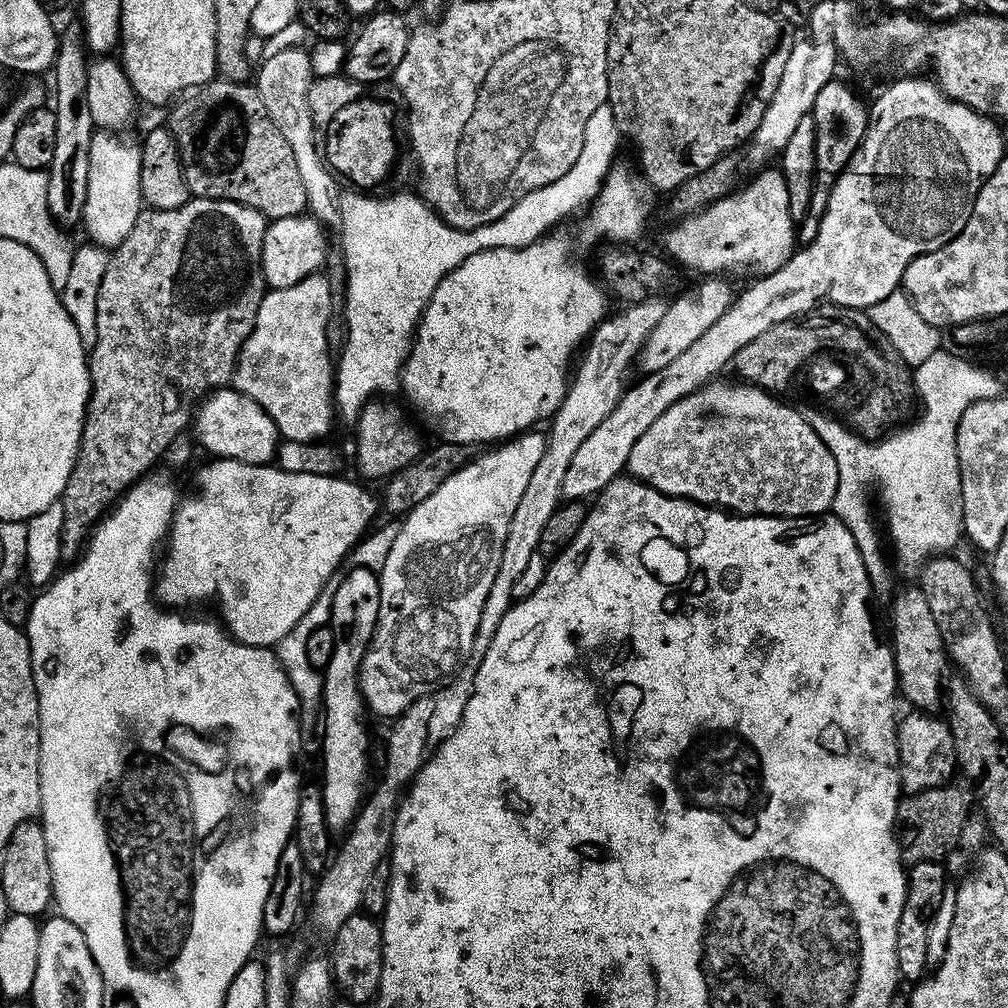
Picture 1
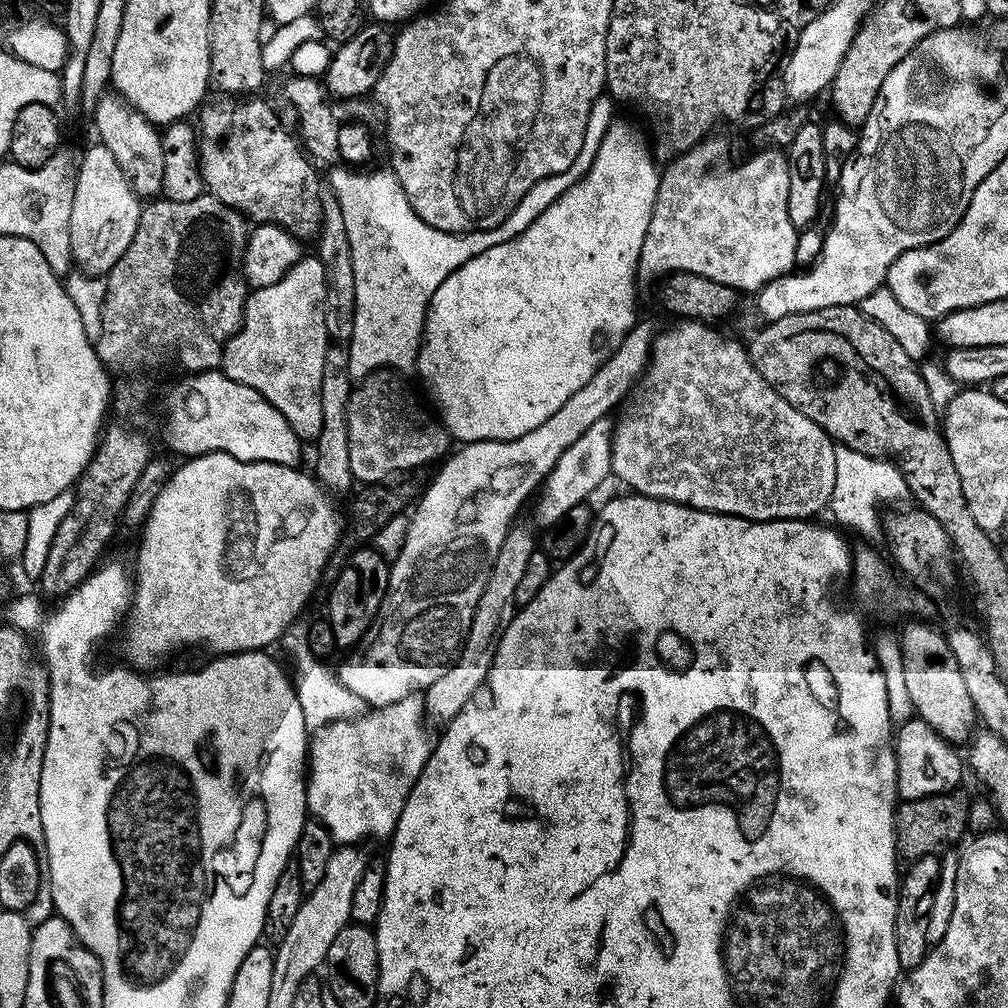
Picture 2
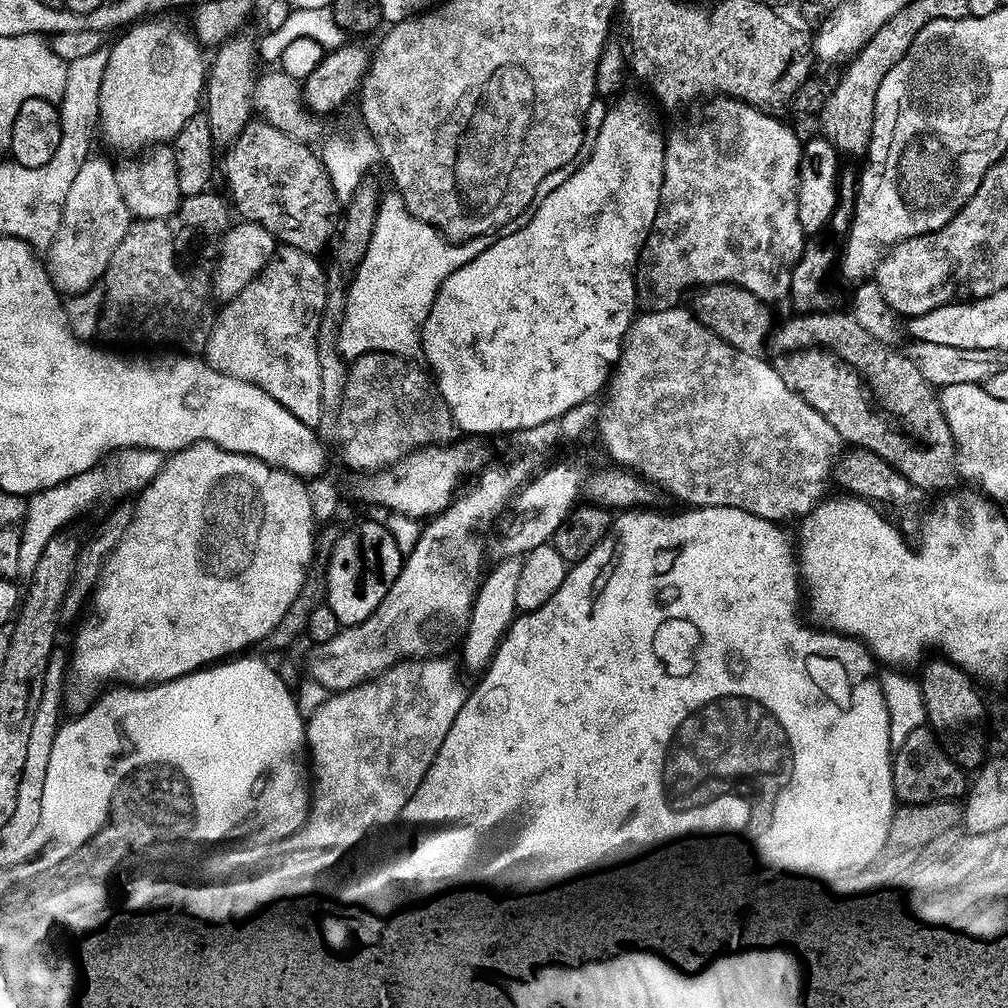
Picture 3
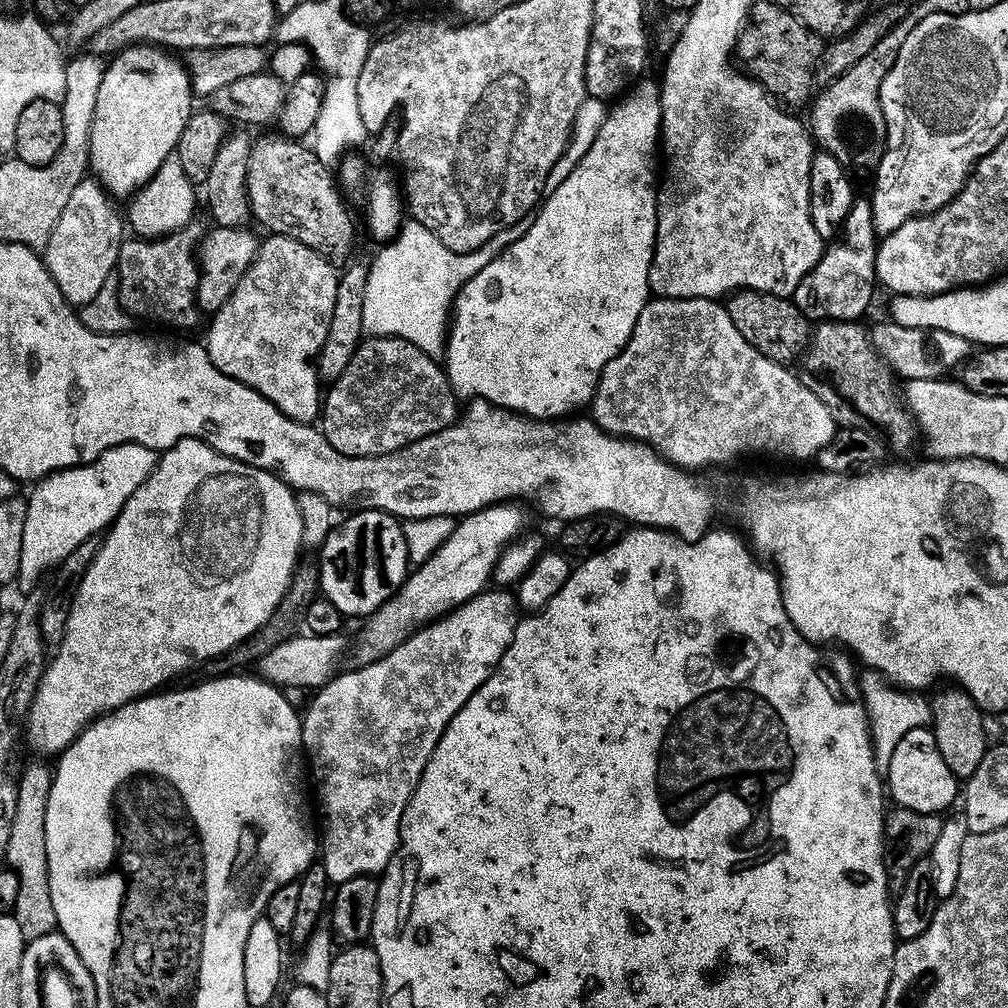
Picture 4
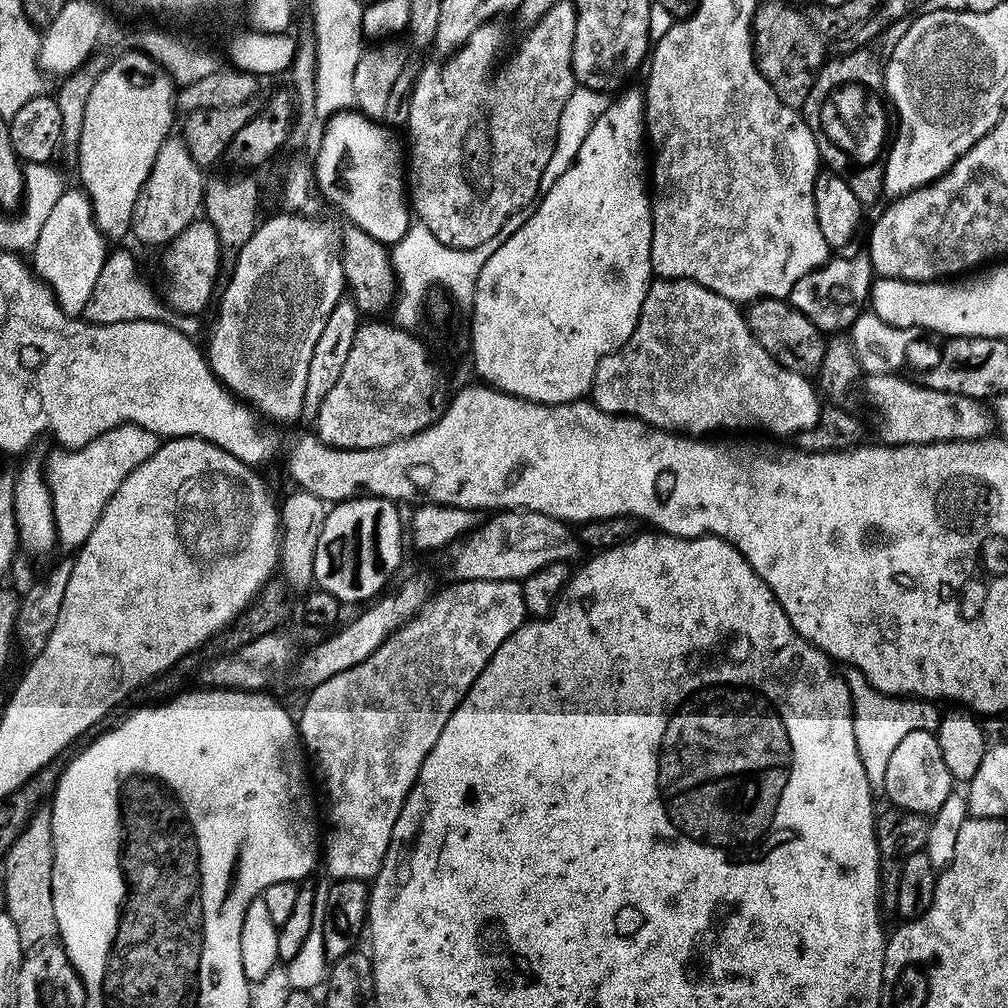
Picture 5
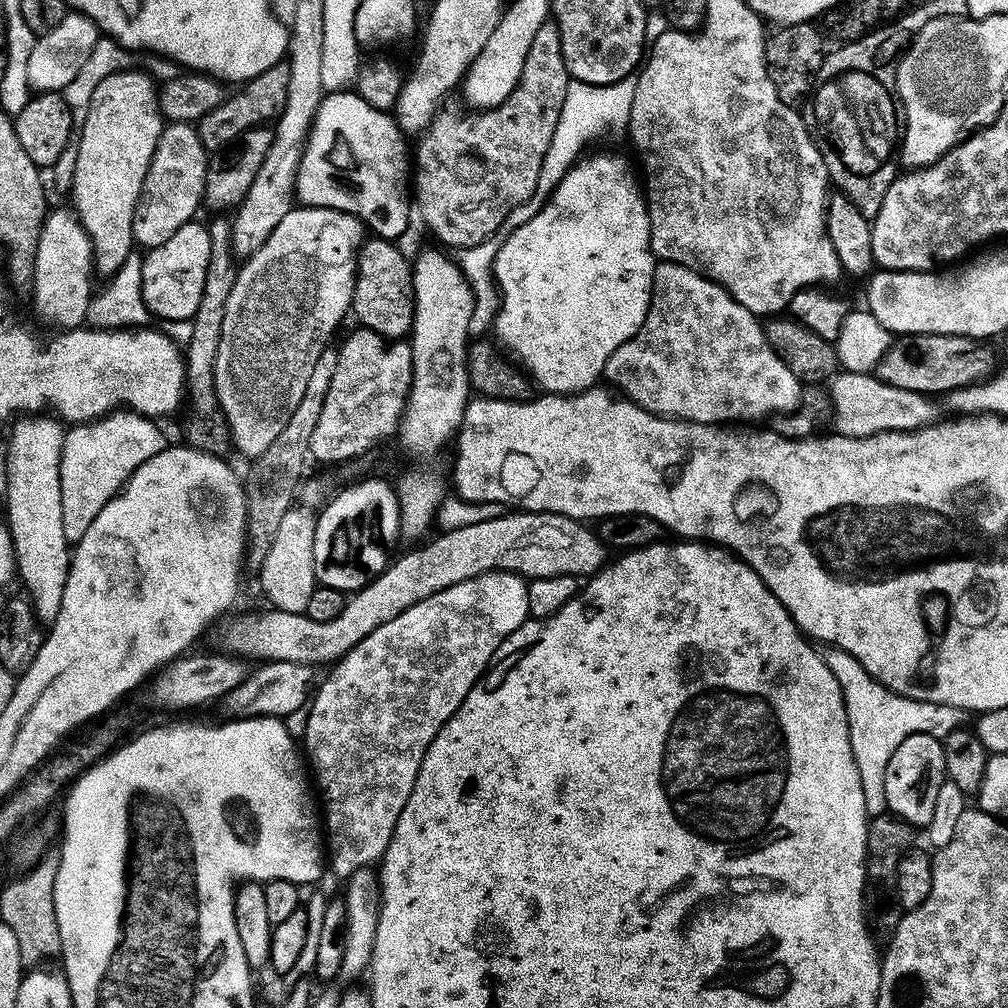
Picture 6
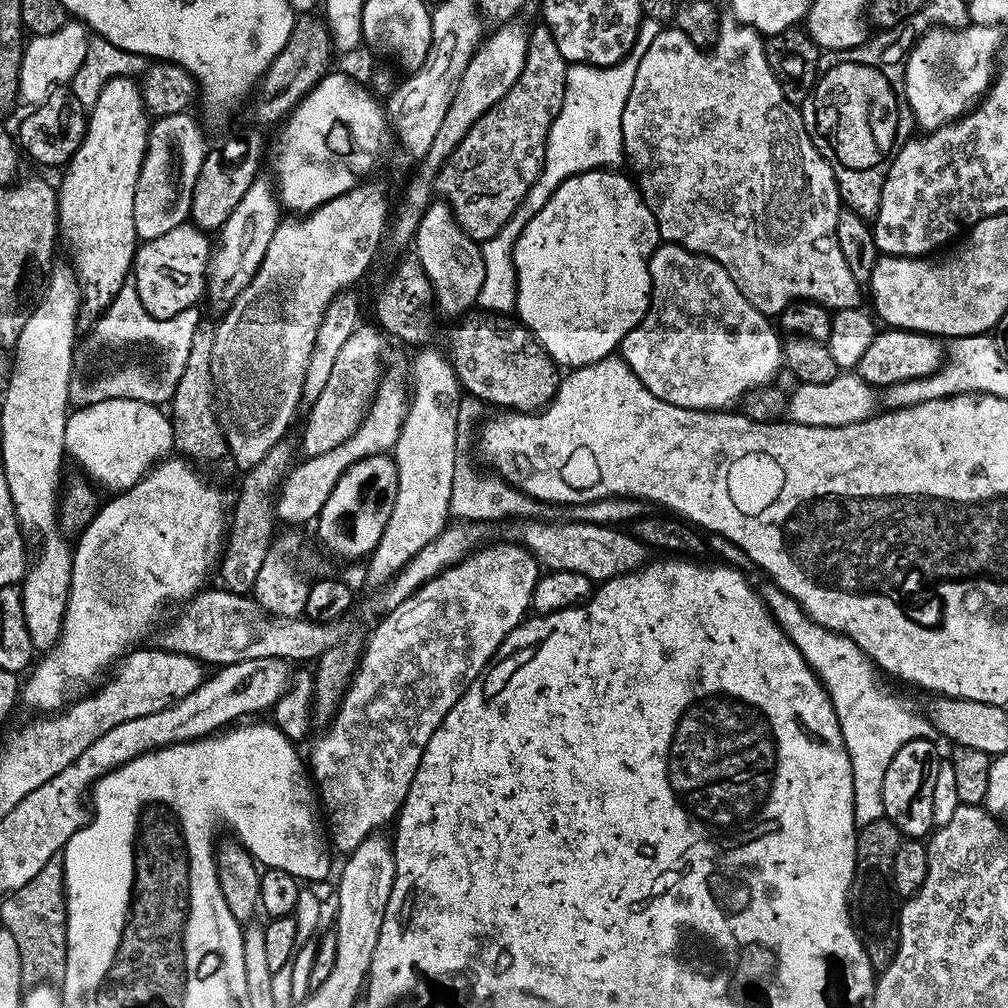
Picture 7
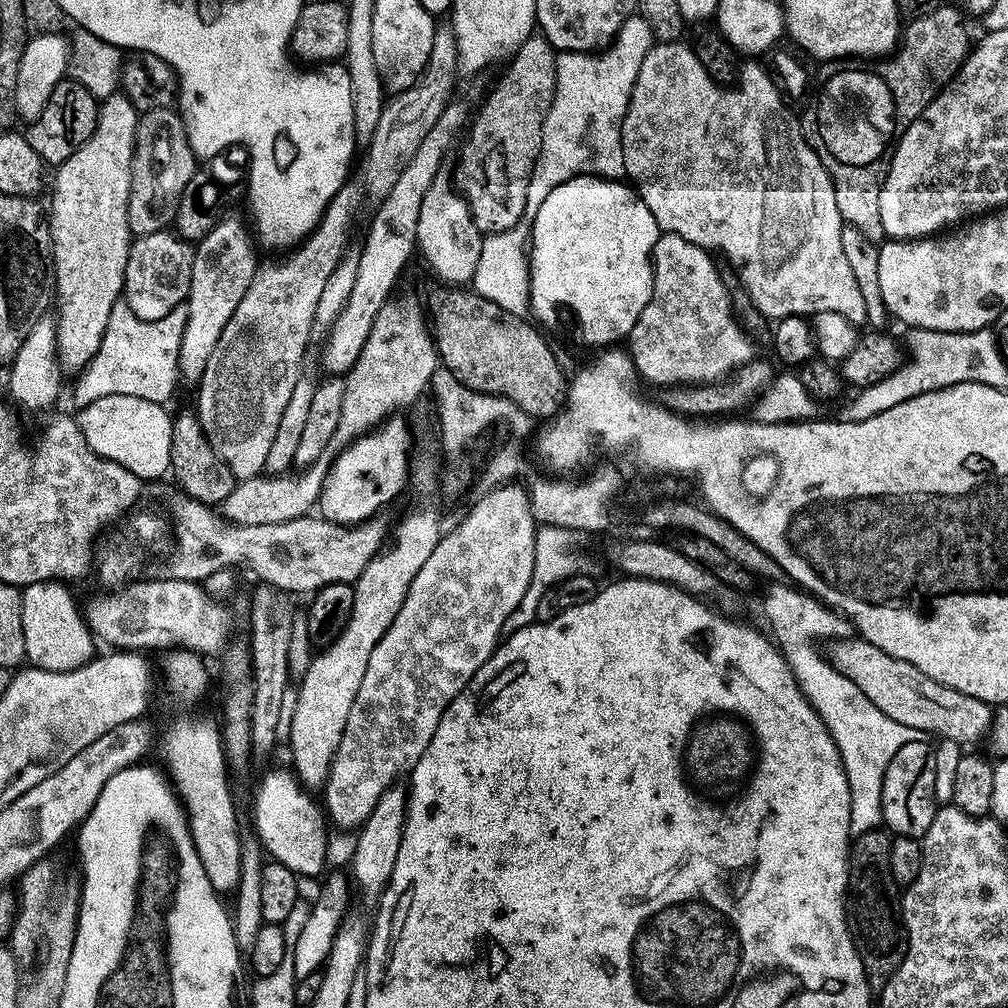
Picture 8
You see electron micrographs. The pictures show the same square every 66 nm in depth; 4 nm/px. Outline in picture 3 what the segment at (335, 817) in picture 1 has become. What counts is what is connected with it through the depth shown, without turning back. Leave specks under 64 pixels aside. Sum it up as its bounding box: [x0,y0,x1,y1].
[326,520,405,626]

